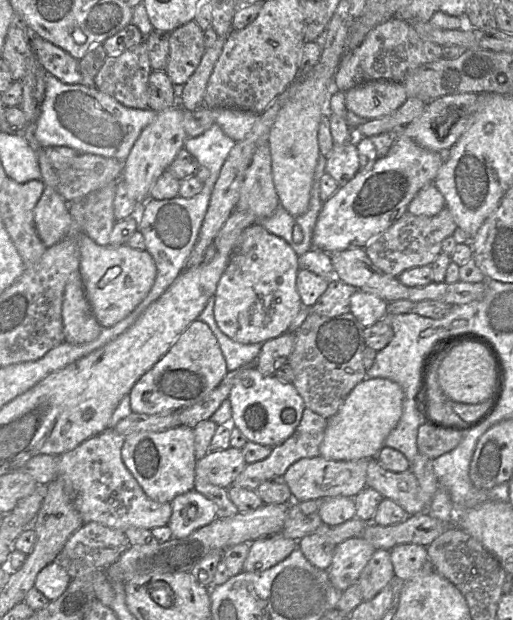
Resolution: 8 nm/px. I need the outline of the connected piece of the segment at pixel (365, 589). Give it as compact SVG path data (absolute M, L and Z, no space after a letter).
M376 550L358 579L364 601L373 599L383 588L396 579L390 551Z

